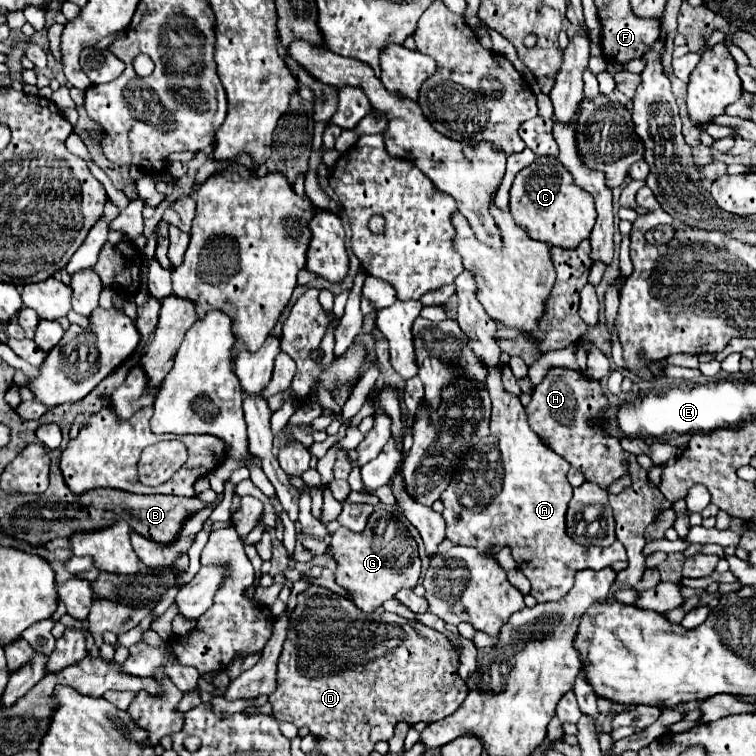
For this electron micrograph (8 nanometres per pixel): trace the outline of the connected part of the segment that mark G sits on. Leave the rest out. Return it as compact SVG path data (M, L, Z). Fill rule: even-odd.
M375 509L361 533L351 533L341 527L333 533L331 547L337 559L337 585L345 587L351 593L353 603L365 613L371 613L387 599L393 599L401 587L415 587L421 575L417 543L409 535L405 523L391 511Z

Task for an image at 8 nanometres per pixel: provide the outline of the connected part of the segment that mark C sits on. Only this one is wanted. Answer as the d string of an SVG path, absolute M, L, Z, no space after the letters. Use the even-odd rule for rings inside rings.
M537 157L529 167L521 169L511 187L511 215L533 239L557 247L575 247L583 237L591 235L595 225L595 207L587 191L579 189L571 173L557 157Z

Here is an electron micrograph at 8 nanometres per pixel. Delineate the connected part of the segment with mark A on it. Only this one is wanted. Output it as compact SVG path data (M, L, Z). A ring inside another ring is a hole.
M465 269L459 273L459 277L455 277L455 285L459 299L457 323L467 335L467 345L487 369L485 381L493 401L493 415L491 435L477 443L467 457L463 457L461 469L453 475L451 485L441 493L441 501L445 505L443 519L447 523L447 539L455 545L477 547L479 551L489 547L501 549L503 545L511 547L517 567L531 581L531 595L539 603L561 601L571 589L573 575L579 569L603 569L615 561L625 561L625 549L619 545L619 541L615 541L611 547L583 547L567 537L565 511L573 497L571 485L567 481L567 471L571 465L543 445L539 435L529 427L519 397L505 391L499 367L501 349L495 337L497 325L491 321L491 317L487 317L477 299L479 289L473 273ZM455 487L469 495L473 507L461 503L459 491L455 491Z

